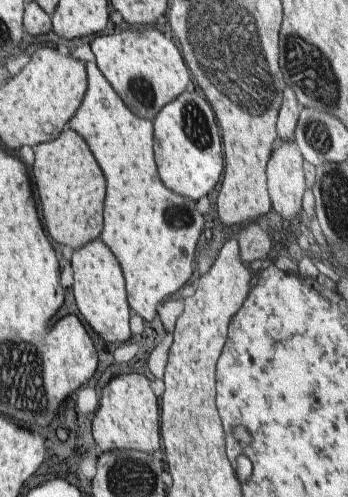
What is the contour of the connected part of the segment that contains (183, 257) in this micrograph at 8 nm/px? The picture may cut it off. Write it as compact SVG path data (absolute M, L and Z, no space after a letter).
M86 63L87 93L83 103L71 117L68 128L80 134L95 154L100 169L107 180L107 195L103 209L103 230L100 239L112 250L119 260L126 278L128 303L132 311L143 320L156 317L156 307L166 297L176 293L194 273L196 245L202 233L204 217L198 213L193 199L170 191L159 178L158 165L152 157L152 122L139 118L120 99L98 64Z

